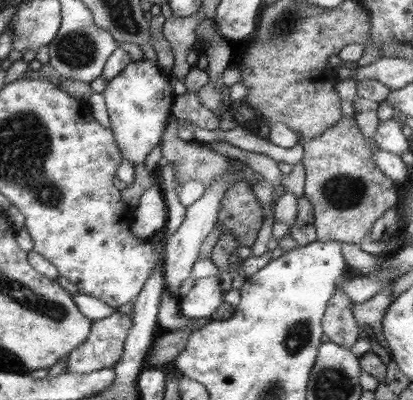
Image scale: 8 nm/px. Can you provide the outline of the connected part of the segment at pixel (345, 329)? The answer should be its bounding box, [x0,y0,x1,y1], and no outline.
[323,290,360,350]

